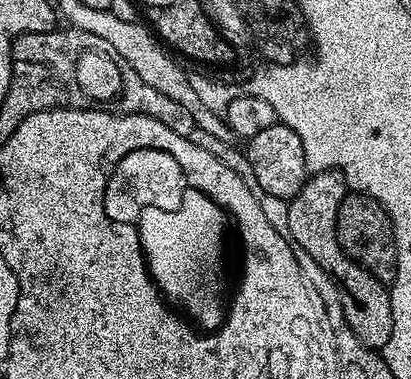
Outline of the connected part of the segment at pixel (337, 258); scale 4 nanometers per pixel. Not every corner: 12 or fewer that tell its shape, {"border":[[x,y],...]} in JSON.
{"border":[[314,173],[284,212],[288,238],[341,292],[355,339],[384,350],[393,330],[386,282],[337,242],[347,192]]}

